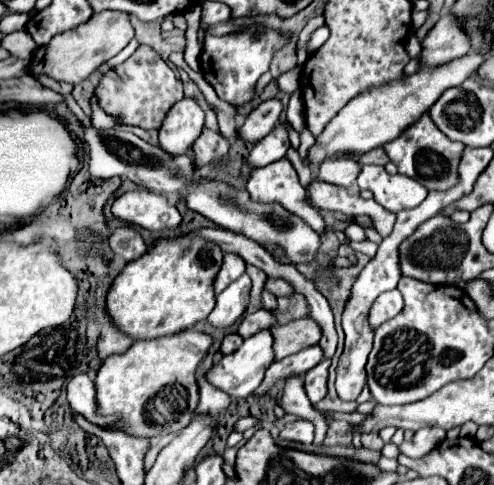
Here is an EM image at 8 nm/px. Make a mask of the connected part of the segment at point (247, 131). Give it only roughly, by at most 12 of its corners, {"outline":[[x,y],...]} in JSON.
{"outline":[[266,100],[252,110],[238,140],[258,142],[282,112],[280,100]]}

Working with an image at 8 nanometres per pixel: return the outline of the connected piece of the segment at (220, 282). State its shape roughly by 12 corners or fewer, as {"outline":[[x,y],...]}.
{"outline":[[226,254],[214,280],[214,294],[220,294],[230,282],[246,270],[238,254]]}

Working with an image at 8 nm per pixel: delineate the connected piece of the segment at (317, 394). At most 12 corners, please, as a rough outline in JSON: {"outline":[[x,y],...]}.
{"outline":[[330,358],[304,374],[304,388],[312,404],[326,396]]}

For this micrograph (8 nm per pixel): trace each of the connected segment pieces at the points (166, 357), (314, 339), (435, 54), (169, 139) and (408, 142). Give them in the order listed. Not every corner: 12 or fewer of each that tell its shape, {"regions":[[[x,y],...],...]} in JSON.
{"regions":[[[208,334],[138,340],[94,382],[116,430],[160,438],[192,422]],[[312,318],[270,328],[276,360],[318,344]],[[446,14],[422,40],[420,66],[466,56],[468,38]],[[194,100],[176,102],[160,126],[160,148],[182,156],[204,128]],[[428,114],[384,144],[400,174],[428,190],[458,182],[464,144]]]}

